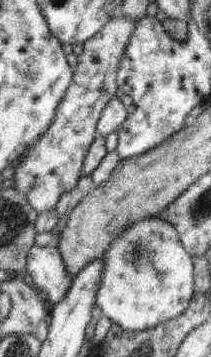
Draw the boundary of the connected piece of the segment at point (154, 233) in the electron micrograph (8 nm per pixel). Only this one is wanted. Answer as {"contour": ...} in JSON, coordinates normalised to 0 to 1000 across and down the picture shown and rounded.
{"contour":[[[763,597],[611,630],[540,664],[479,720],[493,751],[455,826],[479,882],[512,888],[536,908],[621,927],[725,922],[744,908],[848,888],[886,866],[905,829],[924,821],[915,723],[858,686],[820,627],[782,622]]]}

